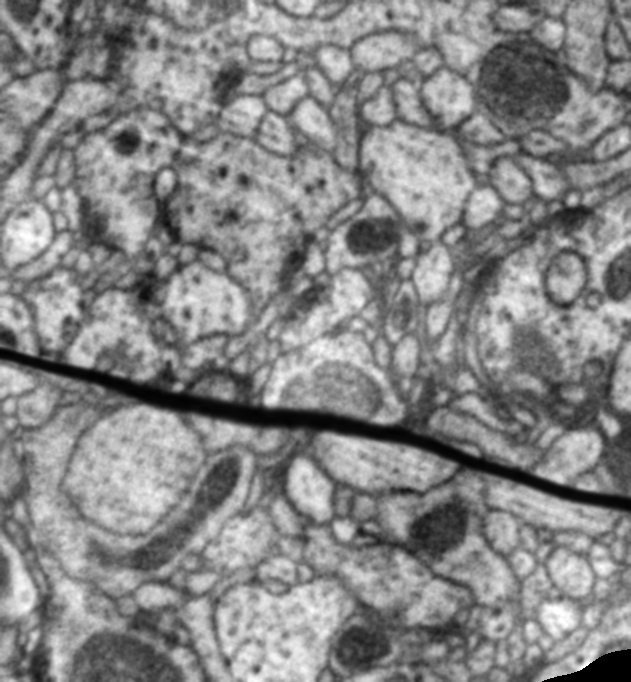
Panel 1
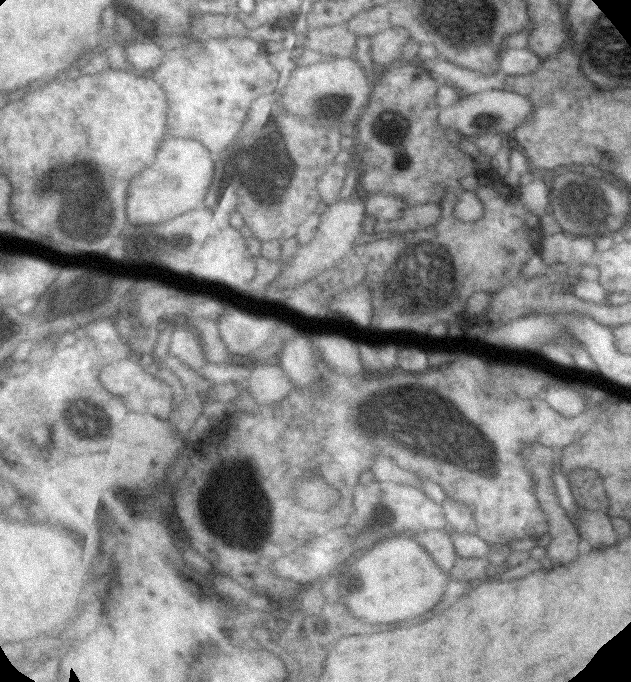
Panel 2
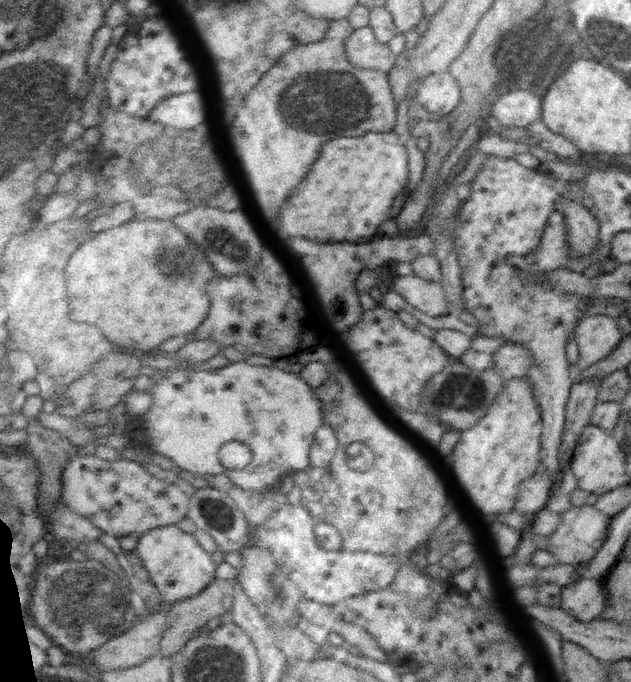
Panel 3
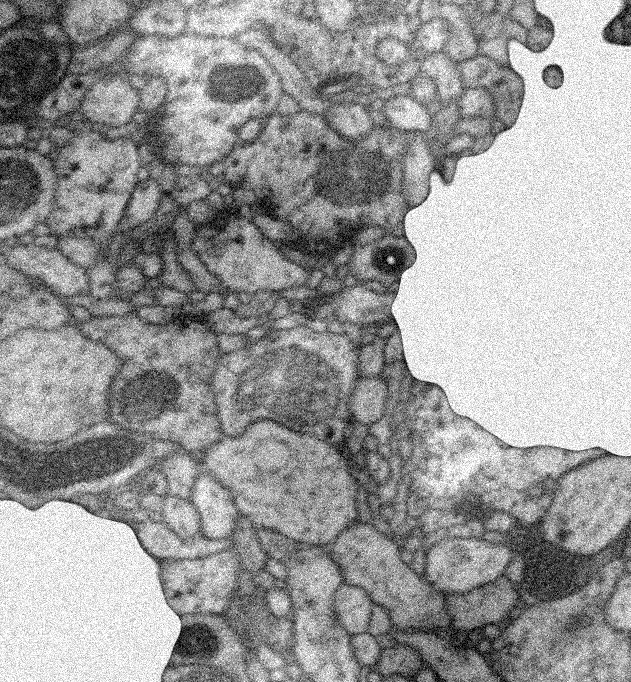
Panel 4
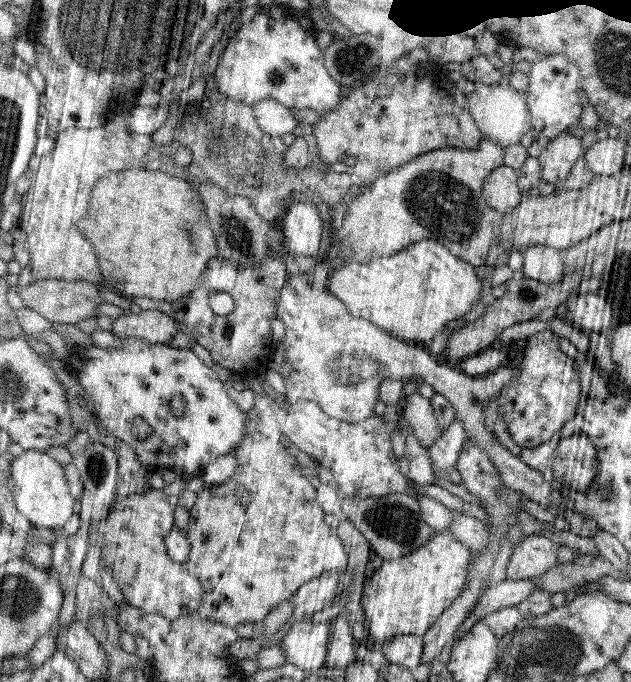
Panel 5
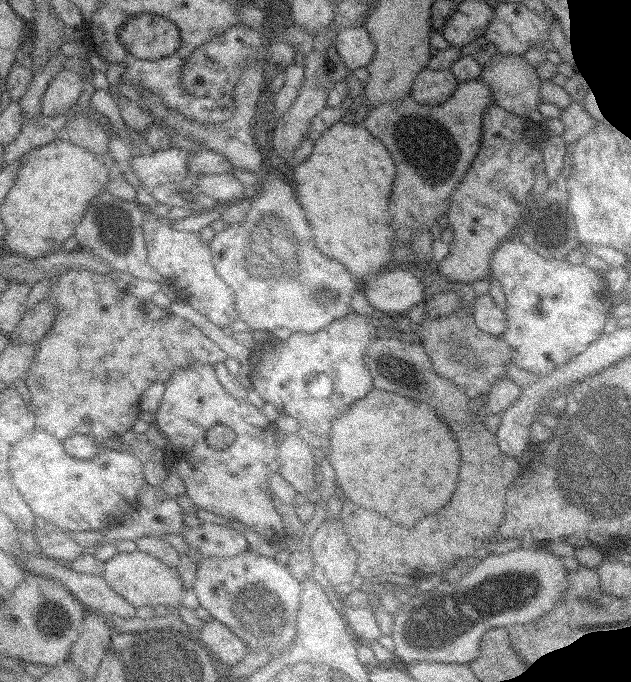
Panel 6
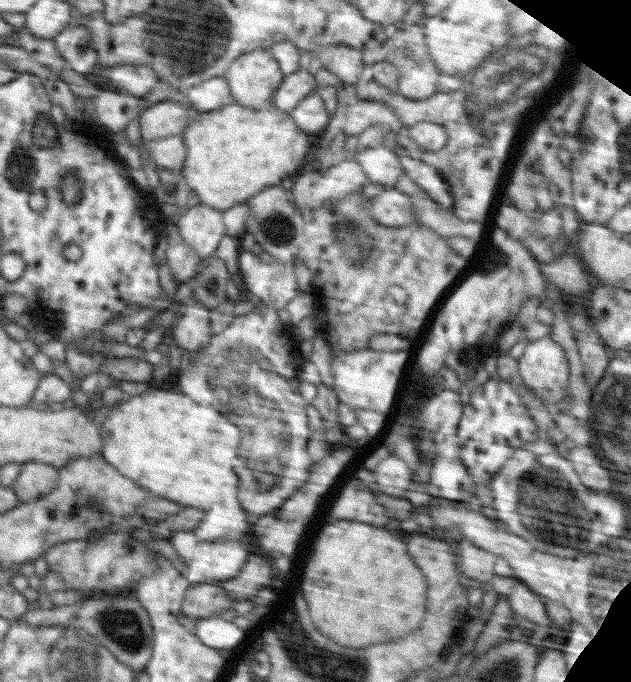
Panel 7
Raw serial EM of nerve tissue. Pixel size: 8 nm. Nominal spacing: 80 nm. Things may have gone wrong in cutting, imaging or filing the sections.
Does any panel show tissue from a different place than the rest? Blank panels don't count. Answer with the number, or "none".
2

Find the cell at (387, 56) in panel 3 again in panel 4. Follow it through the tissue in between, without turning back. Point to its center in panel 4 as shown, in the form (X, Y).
(353, 606)

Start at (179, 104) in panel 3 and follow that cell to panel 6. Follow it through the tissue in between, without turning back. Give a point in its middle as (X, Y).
(490, 317)

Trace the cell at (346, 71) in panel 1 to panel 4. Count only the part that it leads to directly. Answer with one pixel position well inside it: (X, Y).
(445, 71)

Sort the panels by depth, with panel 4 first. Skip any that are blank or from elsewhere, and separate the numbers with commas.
4, 7, 1, 6, 5, 3

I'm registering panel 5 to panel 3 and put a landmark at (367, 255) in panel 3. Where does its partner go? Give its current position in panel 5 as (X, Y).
(404, 359)

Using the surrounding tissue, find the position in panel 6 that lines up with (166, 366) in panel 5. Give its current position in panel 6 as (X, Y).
(261, 445)

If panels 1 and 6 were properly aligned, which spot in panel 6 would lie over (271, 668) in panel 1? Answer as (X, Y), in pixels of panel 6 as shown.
(576, 311)

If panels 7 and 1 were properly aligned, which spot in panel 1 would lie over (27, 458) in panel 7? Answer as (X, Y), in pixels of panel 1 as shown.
(513, 511)

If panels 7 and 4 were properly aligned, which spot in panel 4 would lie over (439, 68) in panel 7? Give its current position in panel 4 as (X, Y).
(438, 6)

